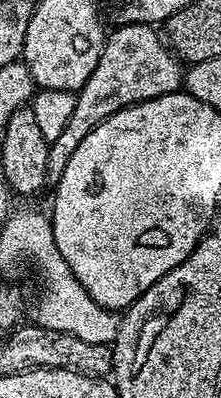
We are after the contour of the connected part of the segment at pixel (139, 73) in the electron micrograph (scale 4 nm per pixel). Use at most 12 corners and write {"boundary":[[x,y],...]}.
{"boundary":[[154,25],[108,33],[73,120],[48,145],[58,180],[97,124],[176,93],[184,63]]}

